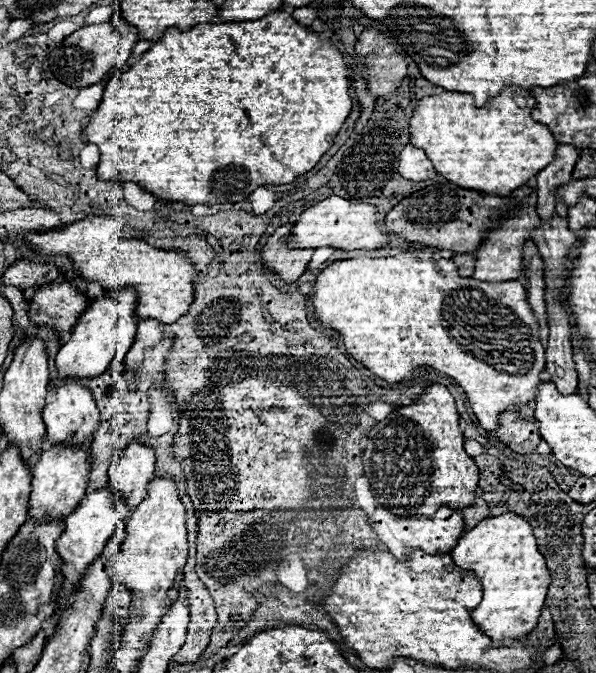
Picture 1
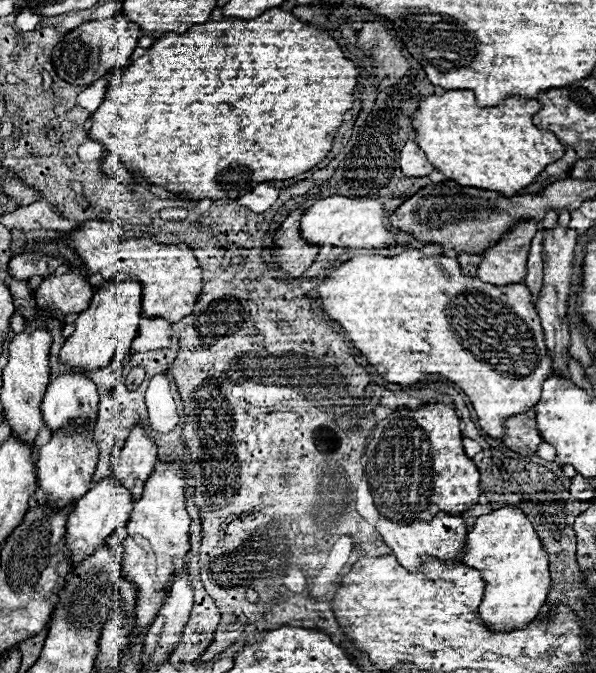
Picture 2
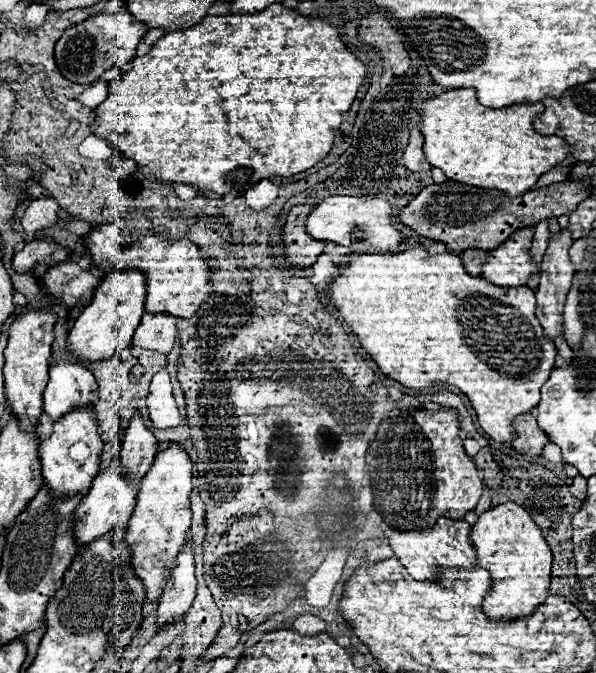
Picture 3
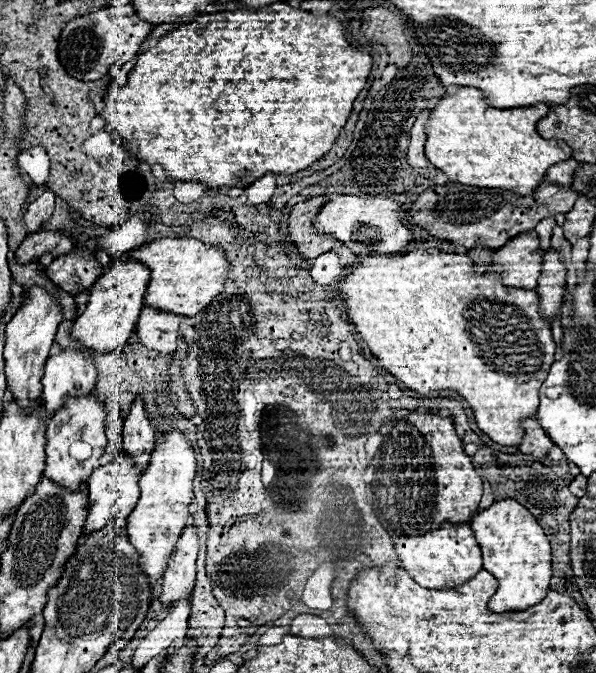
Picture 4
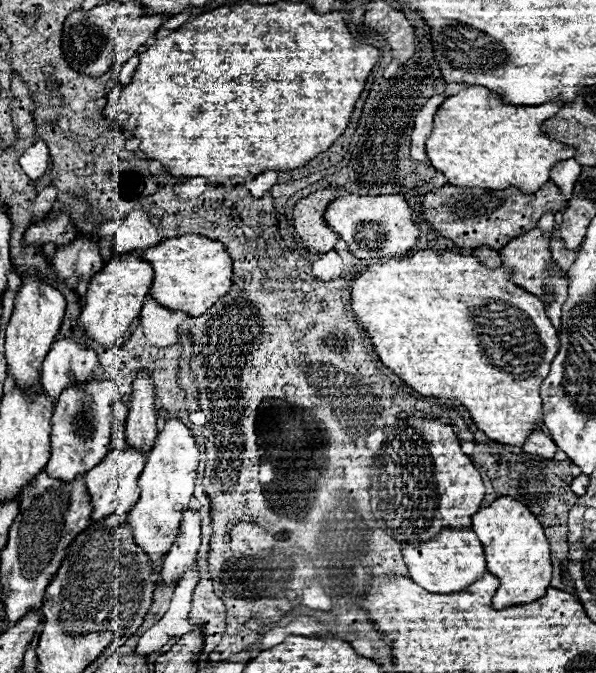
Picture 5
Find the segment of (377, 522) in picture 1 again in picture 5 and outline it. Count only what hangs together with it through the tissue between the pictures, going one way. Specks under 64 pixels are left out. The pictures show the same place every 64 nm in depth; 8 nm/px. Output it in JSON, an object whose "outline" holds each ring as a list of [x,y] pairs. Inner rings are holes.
{"outline":[[[444,528],[440,534],[436,534],[426,542],[420,542],[418,546],[404,542],[400,544],[400,550],[408,566],[408,576],[428,592],[448,594],[448,592],[464,590],[464,586],[472,584],[486,572],[482,544],[470,528],[464,528],[464,530]]]}

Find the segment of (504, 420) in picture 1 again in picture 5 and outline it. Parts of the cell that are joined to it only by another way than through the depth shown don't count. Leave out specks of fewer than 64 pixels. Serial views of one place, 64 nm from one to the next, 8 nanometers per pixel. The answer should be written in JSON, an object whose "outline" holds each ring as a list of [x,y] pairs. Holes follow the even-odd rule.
{"outline":[[[538,428],[538,430],[534,430],[534,432],[526,438],[522,450],[528,452],[528,454],[536,454],[536,456],[540,456],[540,458],[552,458],[558,448],[556,448],[554,440],[552,440],[548,434],[544,434],[542,428]]]}

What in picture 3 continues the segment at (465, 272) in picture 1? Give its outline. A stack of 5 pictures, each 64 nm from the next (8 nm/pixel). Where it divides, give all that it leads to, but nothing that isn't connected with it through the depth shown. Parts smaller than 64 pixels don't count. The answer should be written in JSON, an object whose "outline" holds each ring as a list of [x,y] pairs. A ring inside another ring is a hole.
{"outline":[[[464,250],[460,252],[462,260],[464,260],[464,268],[468,274],[480,276],[480,266],[486,262],[488,252],[480,252],[480,250]]]}

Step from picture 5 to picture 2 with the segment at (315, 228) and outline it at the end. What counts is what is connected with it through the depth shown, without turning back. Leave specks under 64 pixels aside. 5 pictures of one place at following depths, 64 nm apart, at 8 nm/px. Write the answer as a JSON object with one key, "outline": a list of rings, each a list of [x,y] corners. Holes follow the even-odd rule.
{"outline":[[[294,210],[274,234],[274,248],[280,252],[272,252],[272,256],[282,266],[280,270],[284,270],[288,278],[300,278],[318,254],[318,246],[304,244],[298,232],[300,216],[302,212]]]}

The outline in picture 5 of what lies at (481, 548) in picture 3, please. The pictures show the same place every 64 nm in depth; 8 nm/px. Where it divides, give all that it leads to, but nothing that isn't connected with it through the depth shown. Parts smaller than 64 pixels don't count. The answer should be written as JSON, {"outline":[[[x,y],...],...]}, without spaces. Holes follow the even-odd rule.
{"outline":[[[500,496],[472,516],[472,530],[484,546],[488,572],[500,580],[500,586],[492,598],[494,608],[528,604],[544,596],[552,576],[550,544],[544,536],[542,524],[524,504],[510,496]]]}

